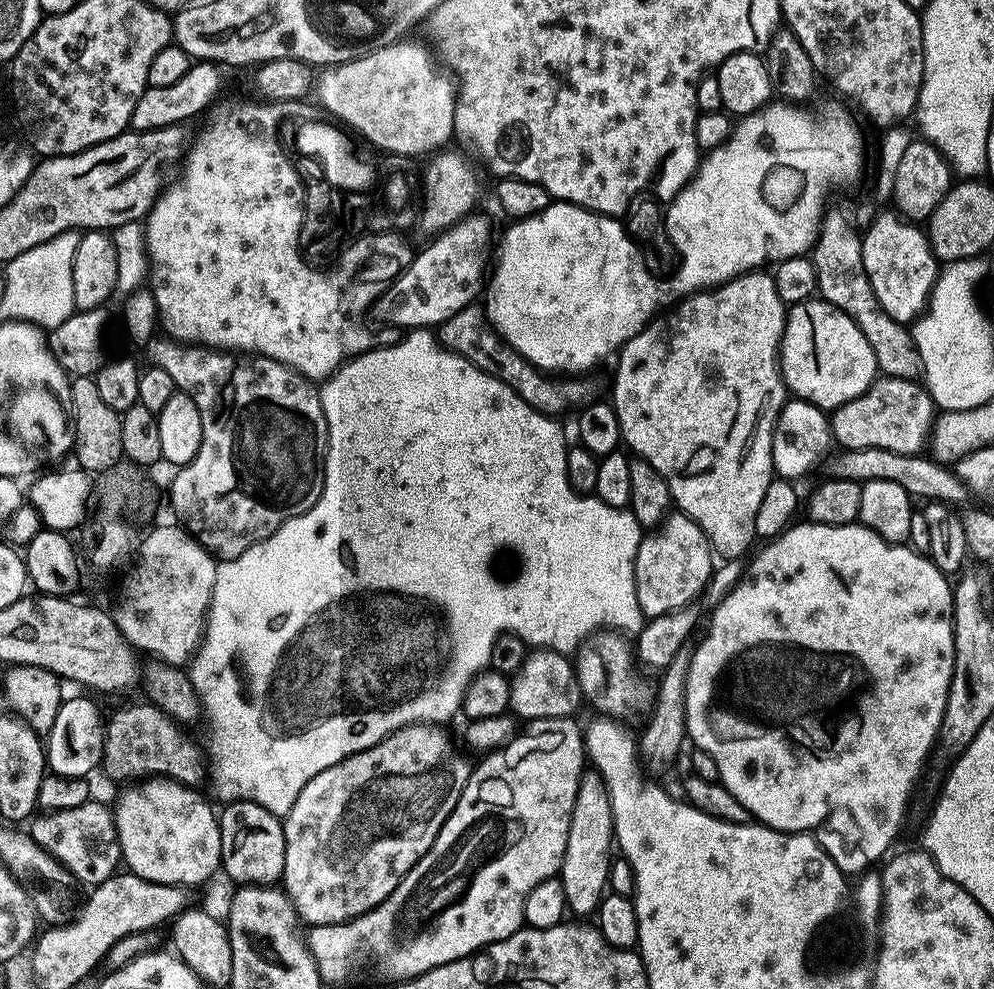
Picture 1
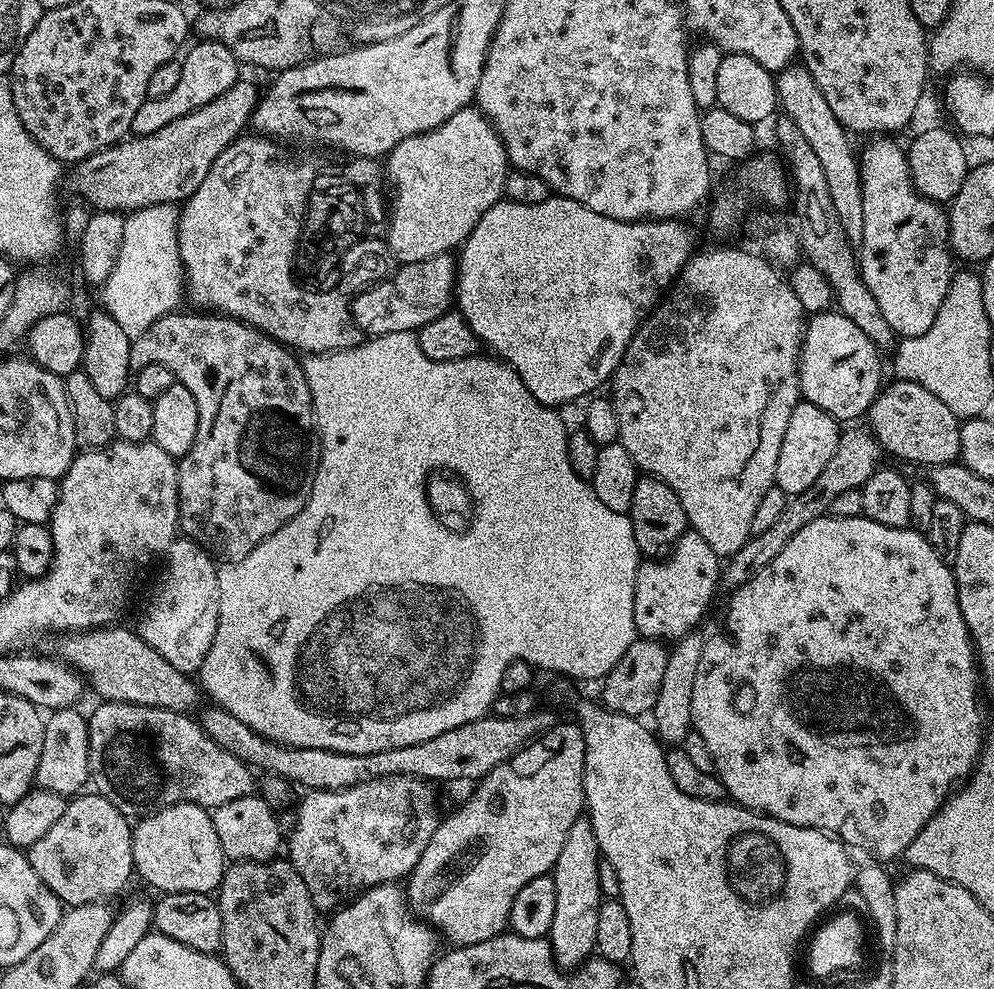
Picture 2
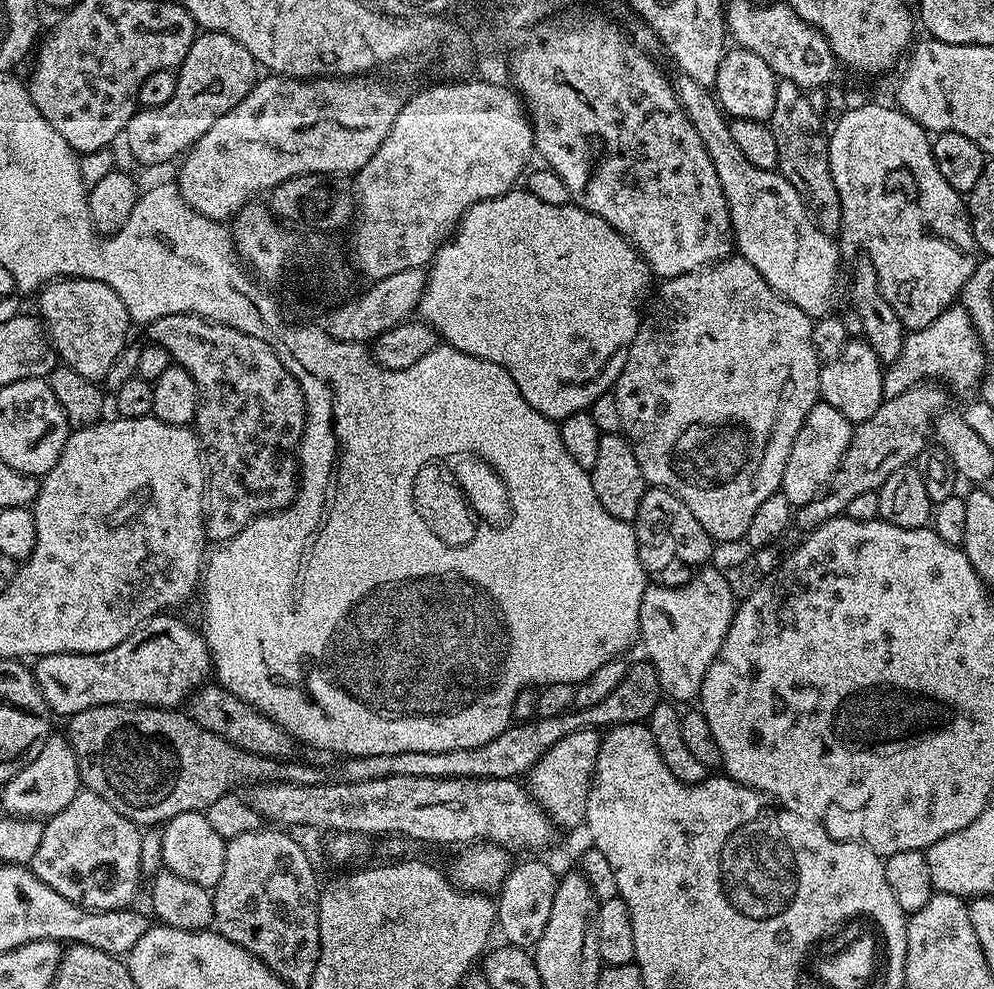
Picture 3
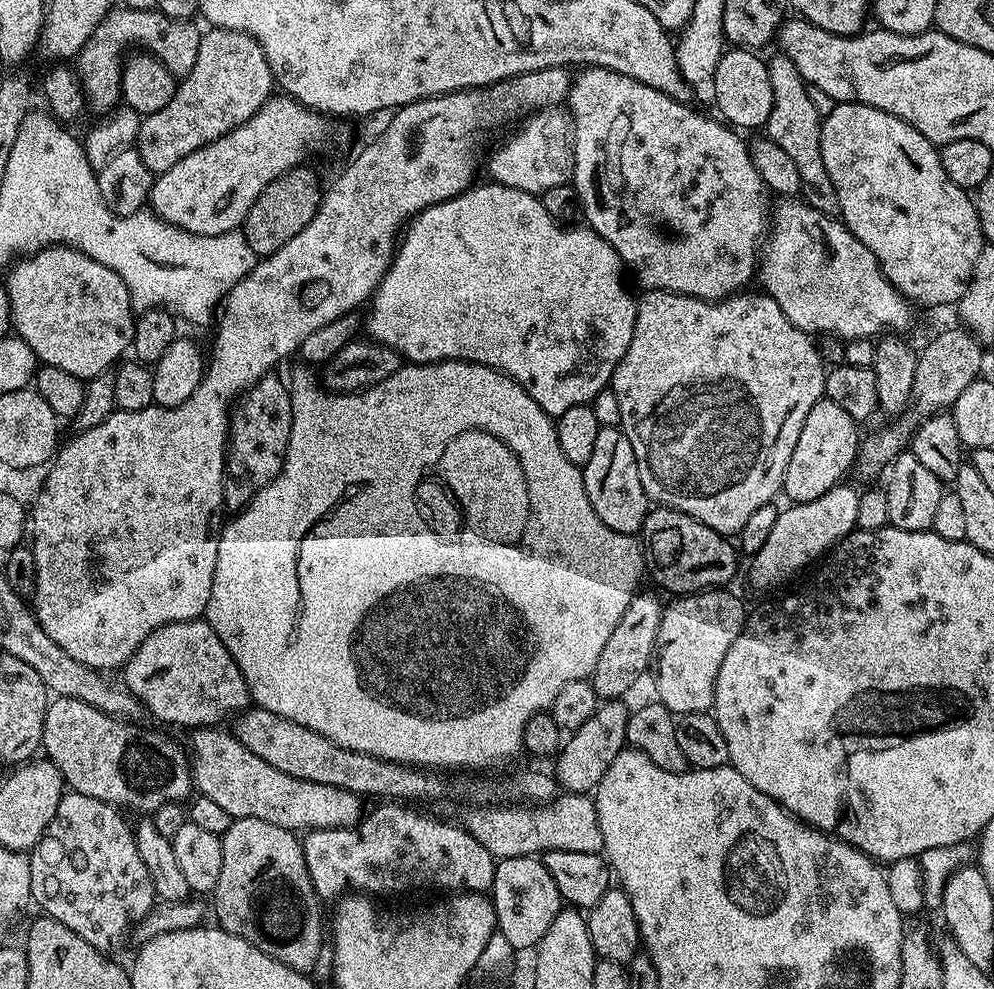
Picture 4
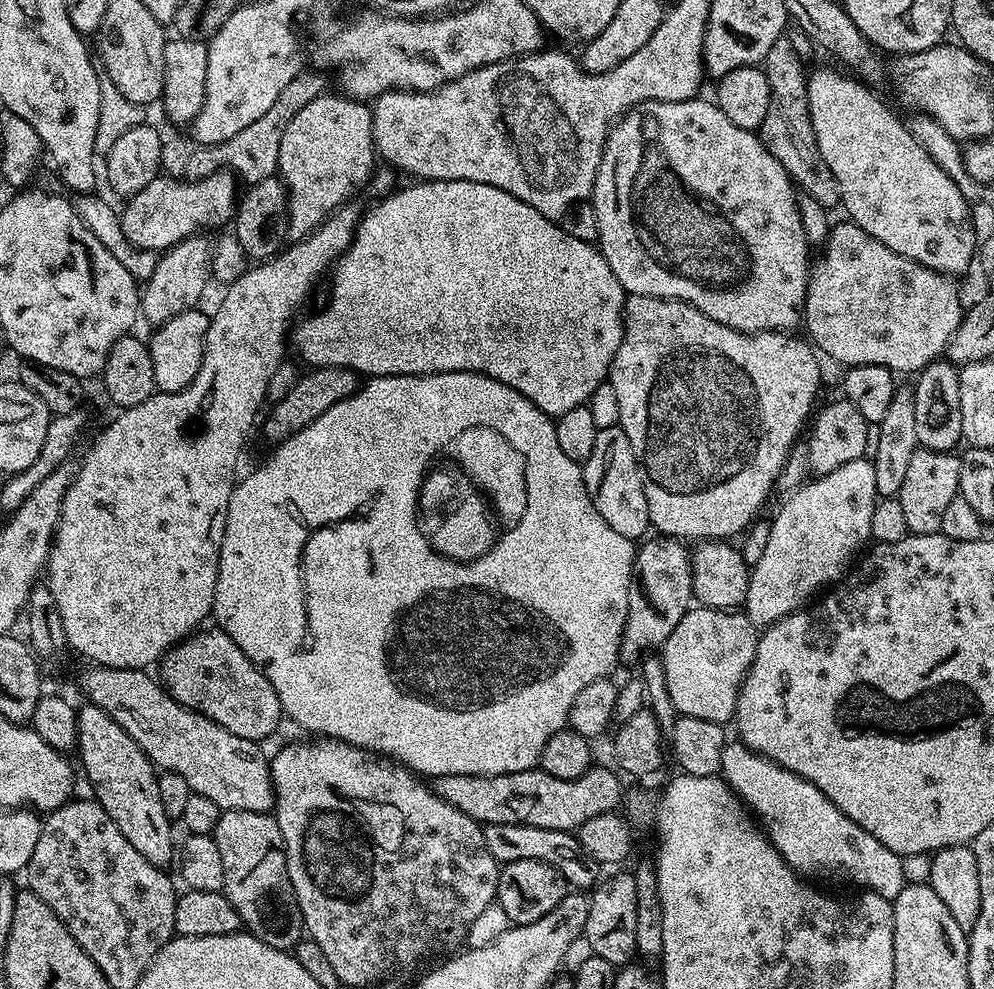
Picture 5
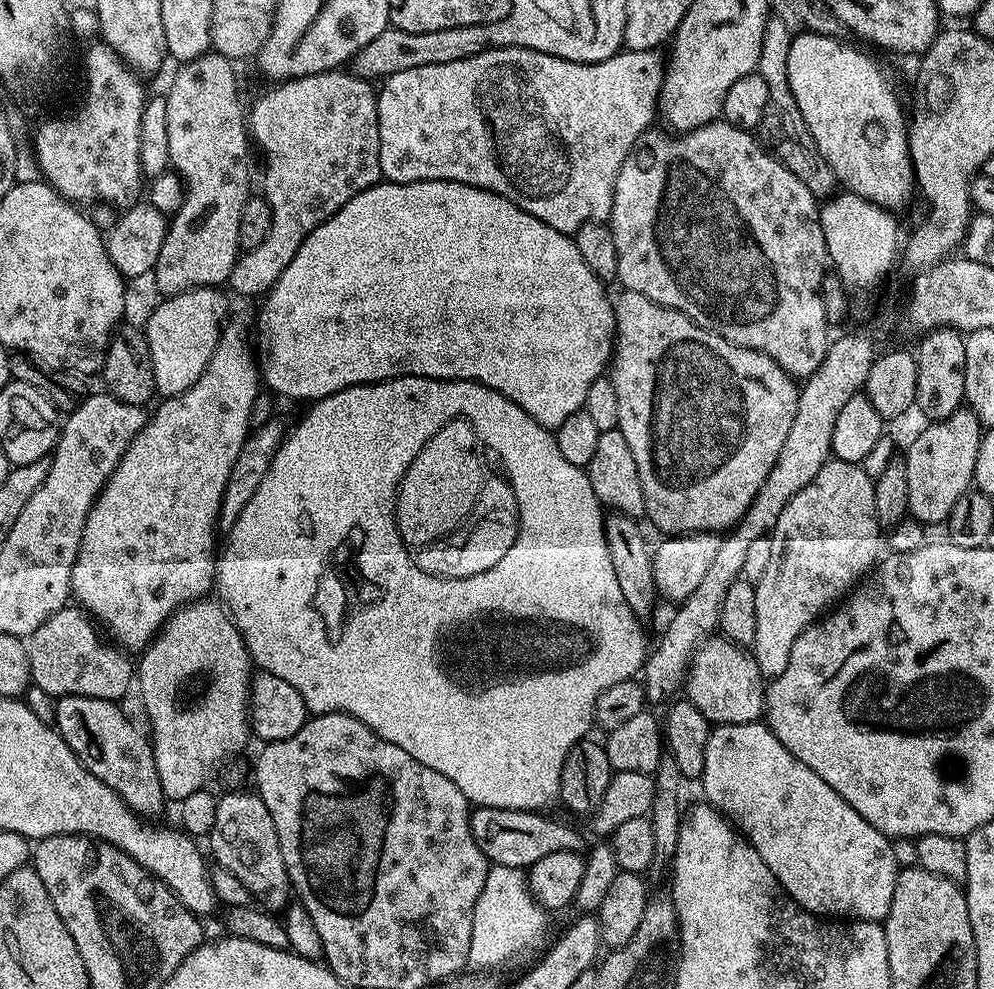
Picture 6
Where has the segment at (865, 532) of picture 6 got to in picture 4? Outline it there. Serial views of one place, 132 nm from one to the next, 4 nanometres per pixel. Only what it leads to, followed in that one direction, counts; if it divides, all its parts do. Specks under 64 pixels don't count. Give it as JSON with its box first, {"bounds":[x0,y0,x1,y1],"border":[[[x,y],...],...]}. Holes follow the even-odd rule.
{"bounds":[748,482,860,592],"border":[[[841,482],[836,487],[826,490],[822,498],[814,498],[814,502],[792,504],[777,515],[774,527],[762,550],[750,557],[752,564],[748,568],[748,580],[764,592],[767,588],[776,588],[796,576],[807,564],[815,565],[825,554],[835,548],[838,541],[849,536],[856,528],[858,518],[858,500],[860,492],[852,489],[848,482]]]}

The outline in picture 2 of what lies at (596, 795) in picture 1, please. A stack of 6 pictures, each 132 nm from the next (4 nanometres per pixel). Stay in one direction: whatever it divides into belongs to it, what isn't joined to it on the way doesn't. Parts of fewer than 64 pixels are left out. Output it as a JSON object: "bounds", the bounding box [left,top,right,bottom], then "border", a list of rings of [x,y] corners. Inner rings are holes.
{"bounds":[550,818,602,970],"border":[[[581,818],[570,826],[570,834],[566,834],[566,842],[562,842],[562,854],[558,854],[558,862],[552,867],[551,875],[554,878],[554,890],[558,890],[558,899],[554,905],[554,922],[550,933],[552,953],[556,964],[562,970],[575,970],[596,952],[598,938],[598,910],[602,903],[598,870],[602,863],[598,838],[592,829],[592,821]]]}

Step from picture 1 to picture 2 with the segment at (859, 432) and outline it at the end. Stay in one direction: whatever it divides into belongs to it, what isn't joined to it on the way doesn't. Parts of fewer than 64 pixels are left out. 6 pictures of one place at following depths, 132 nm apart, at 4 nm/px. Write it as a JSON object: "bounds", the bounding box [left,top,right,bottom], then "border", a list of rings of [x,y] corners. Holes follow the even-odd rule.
{"bounds":[866,378,961,464],"border":[[[896,378],[893,381],[889,388],[887,385],[881,391],[866,413],[867,427],[874,433],[881,449],[887,455],[889,452],[912,464],[953,463],[960,455],[961,417],[955,416],[946,402],[934,398],[930,390],[909,380]]]}

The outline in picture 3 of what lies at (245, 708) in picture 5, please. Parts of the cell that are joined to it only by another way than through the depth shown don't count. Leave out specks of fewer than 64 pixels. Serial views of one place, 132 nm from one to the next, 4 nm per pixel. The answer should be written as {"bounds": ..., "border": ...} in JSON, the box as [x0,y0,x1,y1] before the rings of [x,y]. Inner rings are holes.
{"bounds":[34,614,213,718],"border":[[[176,614],[152,617],[148,623],[141,624],[138,631],[130,634],[126,642],[118,642],[114,650],[104,650],[98,654],[50,654],[39,657],[34,664],[34,675],[48,708],[57,717],[64,716],[63,718],[70,718],[82,710],[111,704],[176,710],[191,700],[194,692],[200,691],[209,683],[213,672],[212,655],[204,640],[203,631],[196,629],[195,632],[190,625],[179,620]]]}

